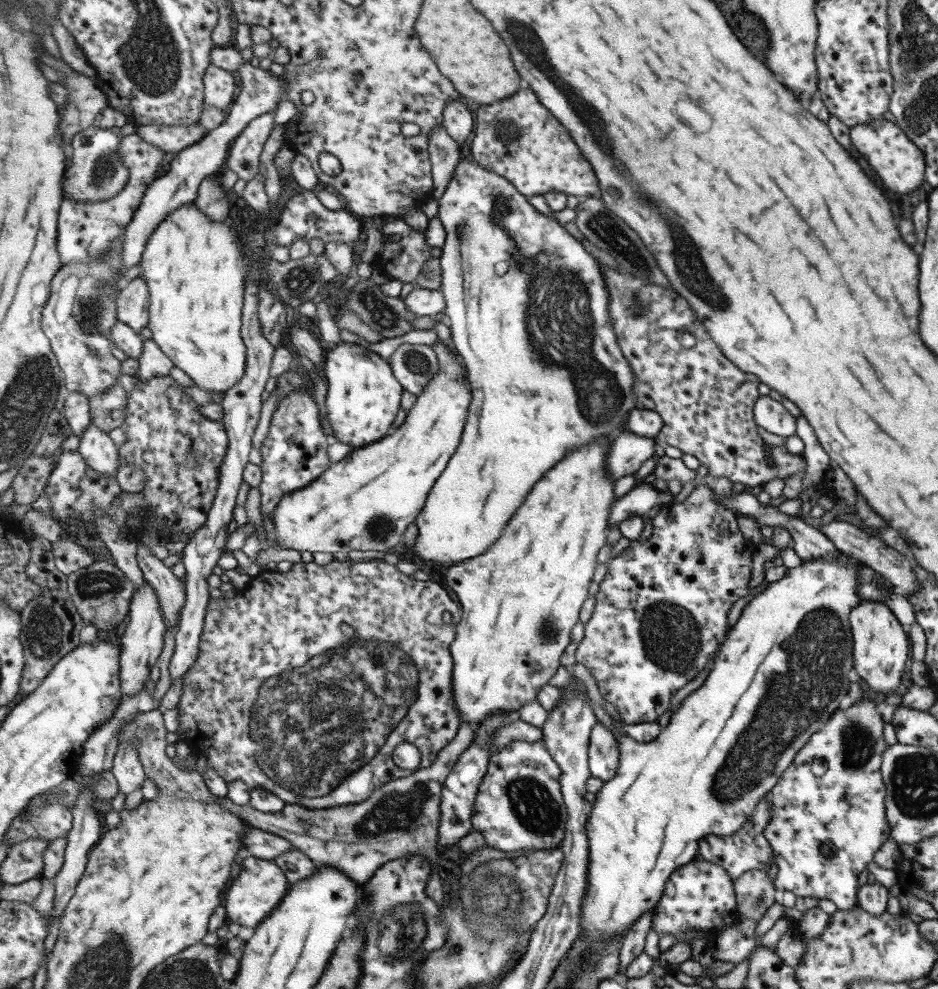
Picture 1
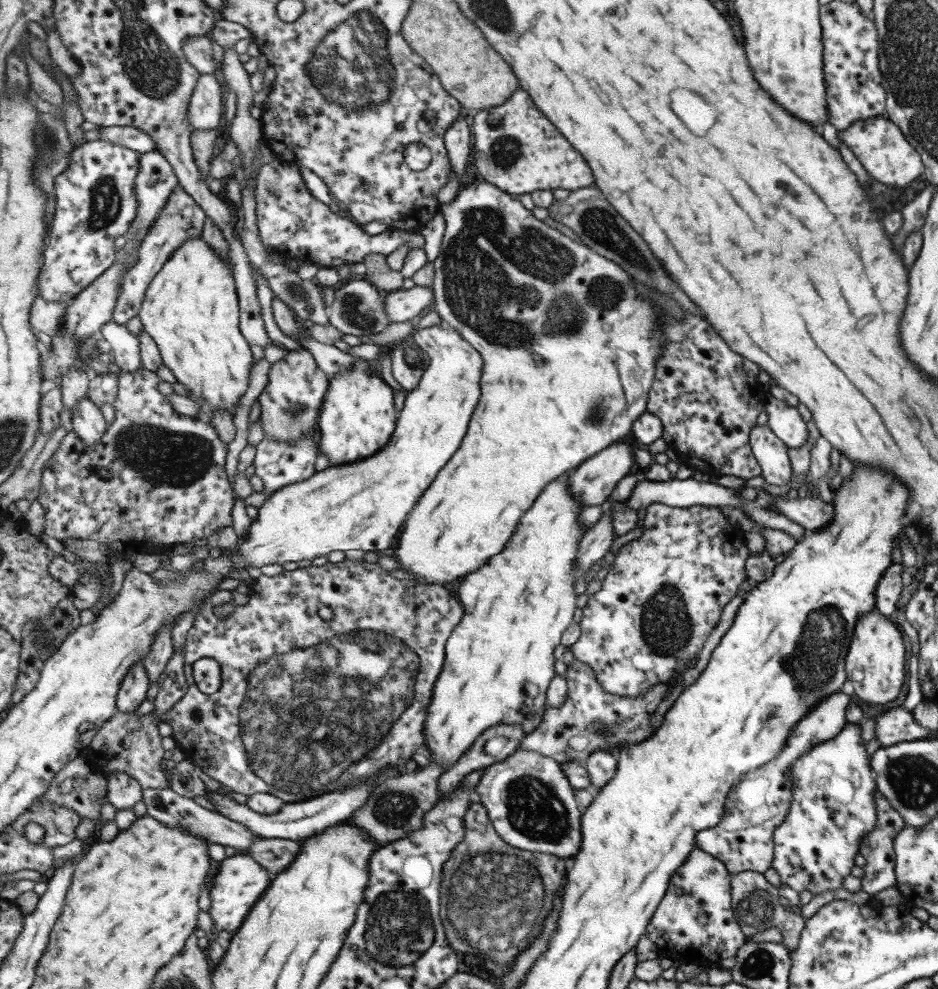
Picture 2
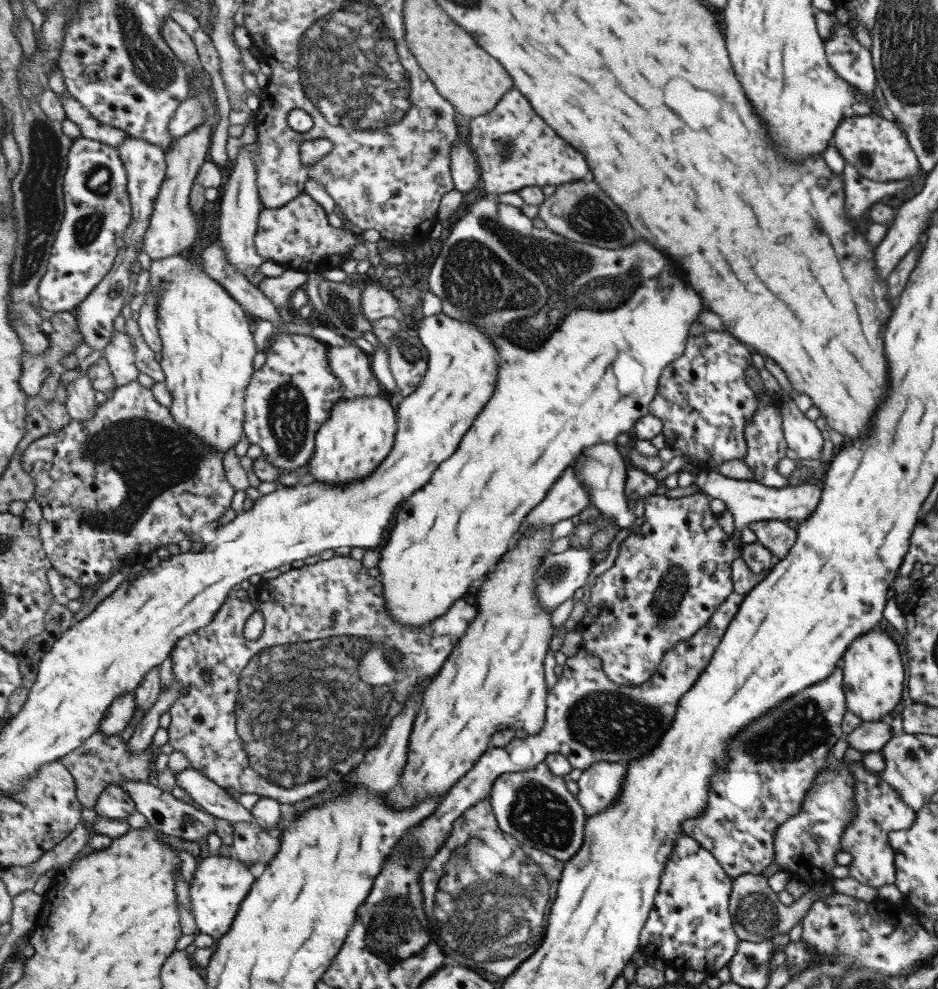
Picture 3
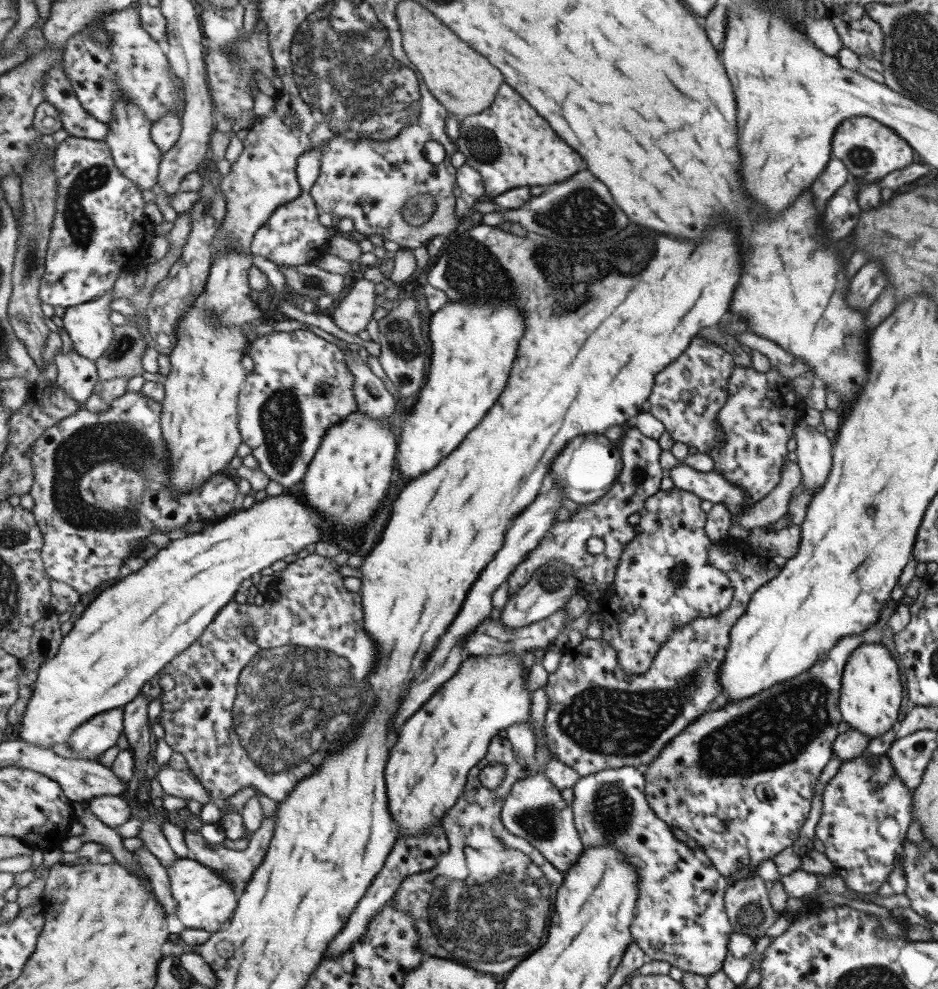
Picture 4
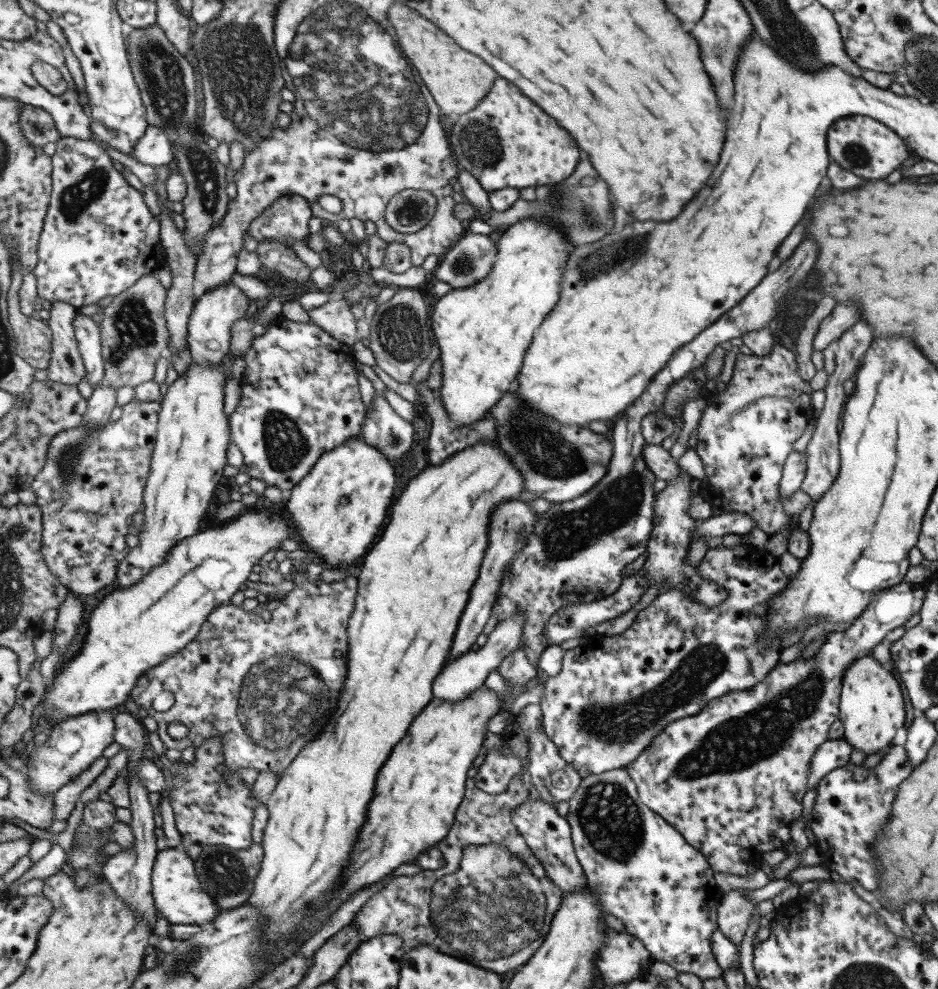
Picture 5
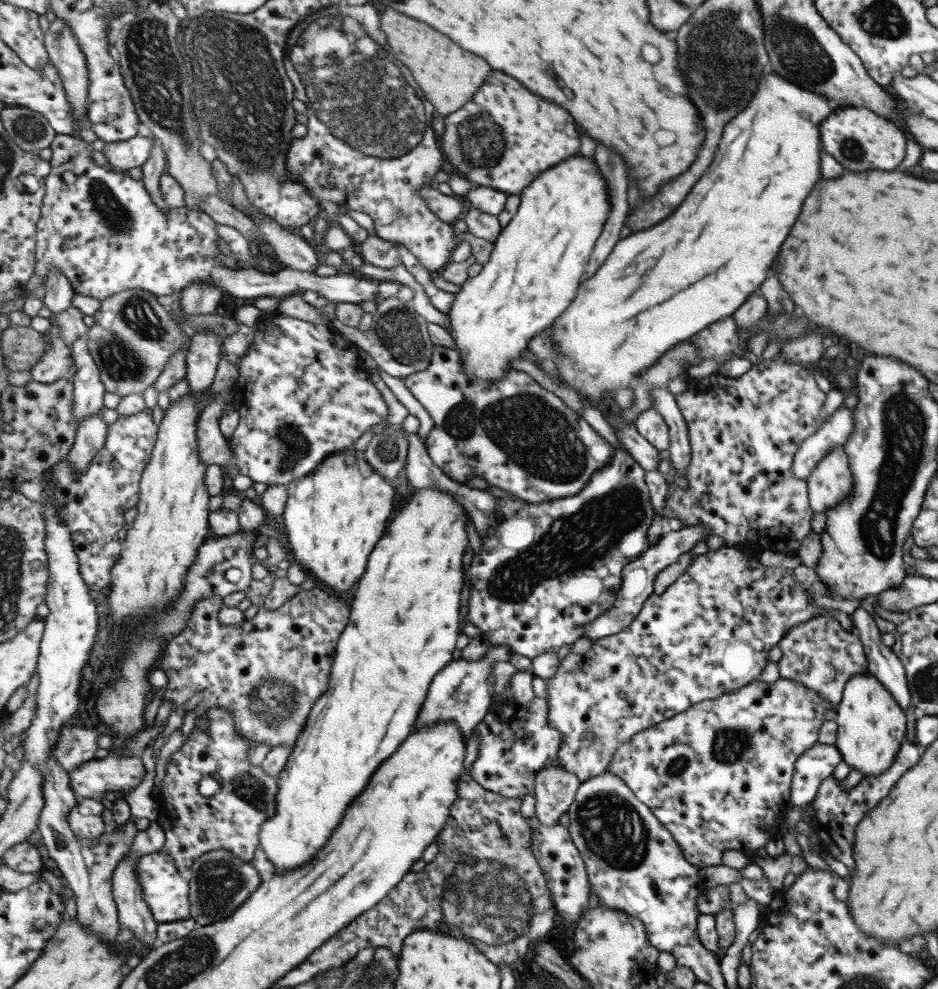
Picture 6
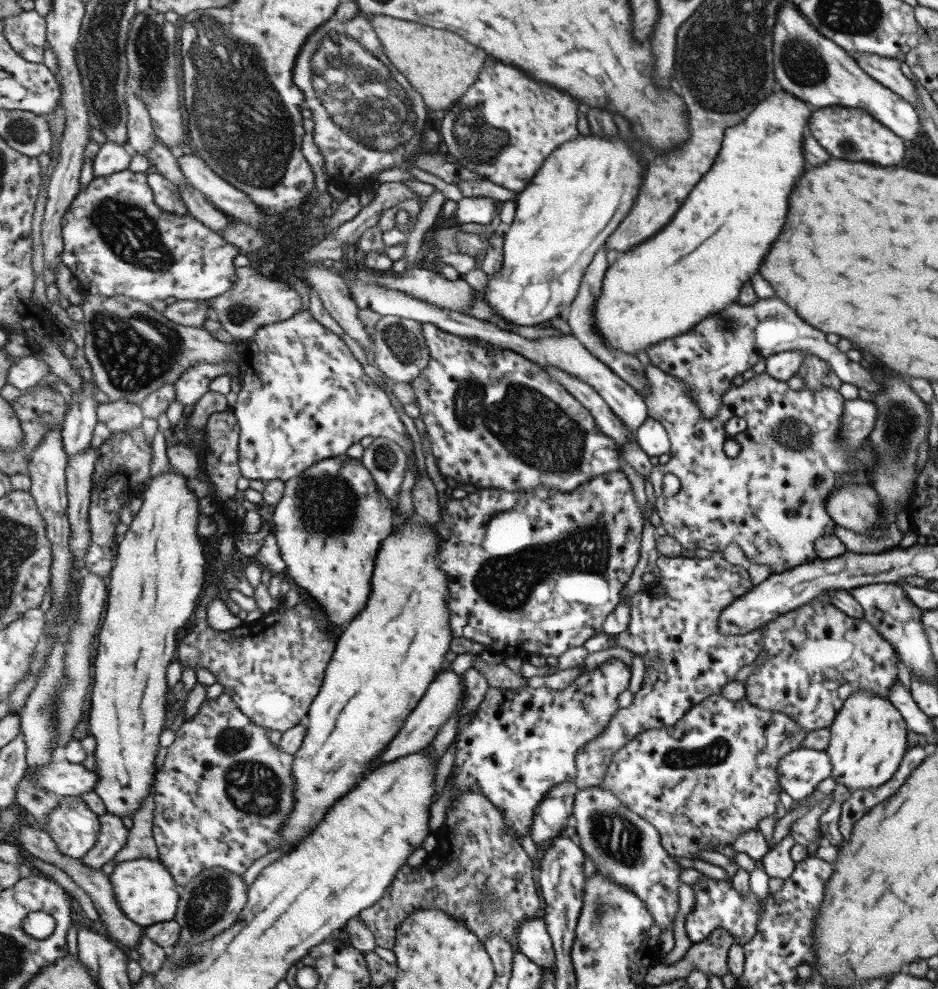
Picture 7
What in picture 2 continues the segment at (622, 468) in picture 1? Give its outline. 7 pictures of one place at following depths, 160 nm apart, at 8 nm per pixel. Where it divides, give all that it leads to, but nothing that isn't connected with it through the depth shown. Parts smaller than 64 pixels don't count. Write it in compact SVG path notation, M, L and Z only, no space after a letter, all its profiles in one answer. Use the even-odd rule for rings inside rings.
M616 441L590 456L569 474L574 498L585 506L600 505L619 479L636 469L632 455L633 447L629 443Z

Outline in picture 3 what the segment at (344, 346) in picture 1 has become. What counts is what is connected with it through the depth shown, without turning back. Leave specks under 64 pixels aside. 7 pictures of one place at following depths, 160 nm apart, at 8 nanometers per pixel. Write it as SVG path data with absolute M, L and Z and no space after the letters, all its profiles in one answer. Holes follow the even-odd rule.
M386 394L355 396L341 399L330 419L316 435L314 458L307 469L315 481L327 484L353 484L378 471L393 450L398 432L398 411L391 406Z

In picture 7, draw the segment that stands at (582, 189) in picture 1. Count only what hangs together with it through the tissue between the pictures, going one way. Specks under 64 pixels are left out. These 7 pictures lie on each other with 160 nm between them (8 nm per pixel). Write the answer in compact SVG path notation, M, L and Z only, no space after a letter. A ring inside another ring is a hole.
M491 58L491 64L487 64L485 72L479 76L479 84L476 82L459 102L442 113L439 135L456 162L477 172L484 180L518 194L531 185L543 164L559 146L579 136L577 112L579 102L571 94L557 90L549 84L539 84L521 70Z

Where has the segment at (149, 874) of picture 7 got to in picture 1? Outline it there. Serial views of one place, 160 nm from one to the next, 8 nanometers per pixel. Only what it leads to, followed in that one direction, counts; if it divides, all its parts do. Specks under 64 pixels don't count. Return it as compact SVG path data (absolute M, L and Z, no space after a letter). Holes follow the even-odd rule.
M250 856L243 860L239 876L233 880L226 893L224 908L229 921L247 928L256 928L266 916L277 910L290 892L290 881L287 875L274 861Z

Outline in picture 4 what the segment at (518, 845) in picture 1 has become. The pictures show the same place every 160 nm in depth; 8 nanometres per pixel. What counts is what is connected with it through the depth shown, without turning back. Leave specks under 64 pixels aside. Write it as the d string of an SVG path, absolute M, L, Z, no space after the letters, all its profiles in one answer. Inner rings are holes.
M538 769L514 783L511 794L503 803L502 821L507 830L531 842L544 858L563 873L569 872L583 855L582 835L575 824L573 803L567 804L549 776Z

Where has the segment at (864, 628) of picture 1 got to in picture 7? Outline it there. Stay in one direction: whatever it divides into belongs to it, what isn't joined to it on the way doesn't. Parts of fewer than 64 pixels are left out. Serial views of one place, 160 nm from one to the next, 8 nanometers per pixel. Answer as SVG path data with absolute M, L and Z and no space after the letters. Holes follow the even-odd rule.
M856 690L847 697L828 726L827 753L830 777L849 792L868 790L886 783L898 769L907 749L906 724L887 700L868 690Z

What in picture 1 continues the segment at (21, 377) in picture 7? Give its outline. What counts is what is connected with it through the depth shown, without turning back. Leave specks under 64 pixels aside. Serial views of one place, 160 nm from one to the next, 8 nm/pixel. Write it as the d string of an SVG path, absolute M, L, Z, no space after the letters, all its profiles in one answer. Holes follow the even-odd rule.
M89 425L86 433L79 438L78 449L91 468L102 475L115 475L119 470L120 454L115 442L108 432L101 430L97 425Z

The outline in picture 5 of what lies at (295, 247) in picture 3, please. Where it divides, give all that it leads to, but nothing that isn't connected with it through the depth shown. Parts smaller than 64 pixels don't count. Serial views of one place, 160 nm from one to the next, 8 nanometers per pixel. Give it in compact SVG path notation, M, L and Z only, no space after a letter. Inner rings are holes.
M285 195L281 199L275 200L273 205L263 211L260 219L249 228L250 235L258 242L273 239L291 247L293 241L307 241L311 236L309 233L309 220L313 216L312 204L307 198L301 195Z

